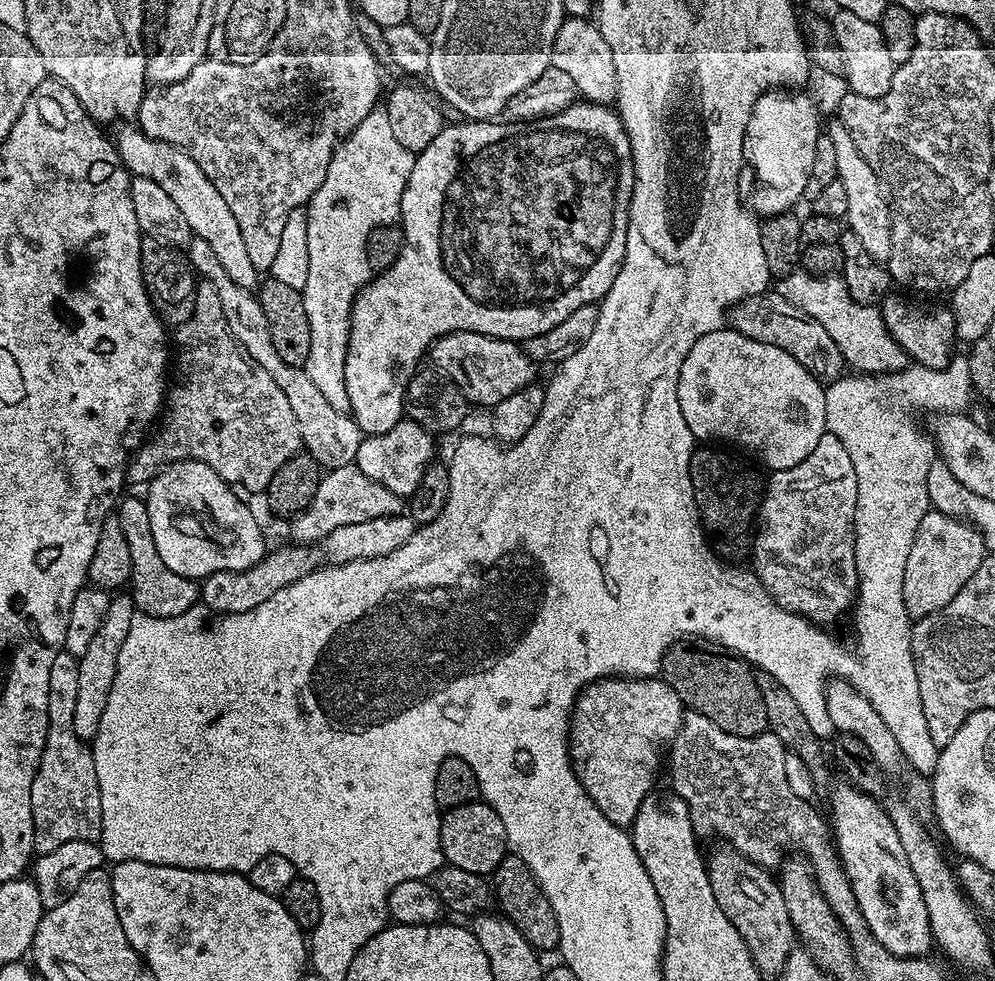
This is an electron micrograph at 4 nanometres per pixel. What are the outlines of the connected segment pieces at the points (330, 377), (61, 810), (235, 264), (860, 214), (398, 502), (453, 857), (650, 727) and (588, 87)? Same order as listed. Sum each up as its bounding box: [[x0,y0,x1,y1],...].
[[304,110,414,413],[30,651,102,856],[114,126,258,289],[826,122,892,262],[291,464,405,546],[440,799,509,878],[568,676,685,829],[552,16,618,105]]

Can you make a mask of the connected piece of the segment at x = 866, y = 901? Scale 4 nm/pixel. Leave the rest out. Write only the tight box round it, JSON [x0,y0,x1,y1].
[828,782,934,959]

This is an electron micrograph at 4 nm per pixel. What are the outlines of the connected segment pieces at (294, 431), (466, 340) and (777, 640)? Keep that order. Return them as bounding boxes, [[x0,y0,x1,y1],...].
[[127,279,302,493],[430,332,537,405],[711,354,974,778]]

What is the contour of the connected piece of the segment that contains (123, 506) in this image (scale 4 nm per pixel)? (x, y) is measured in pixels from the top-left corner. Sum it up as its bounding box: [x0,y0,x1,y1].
[114,495,198,618]

